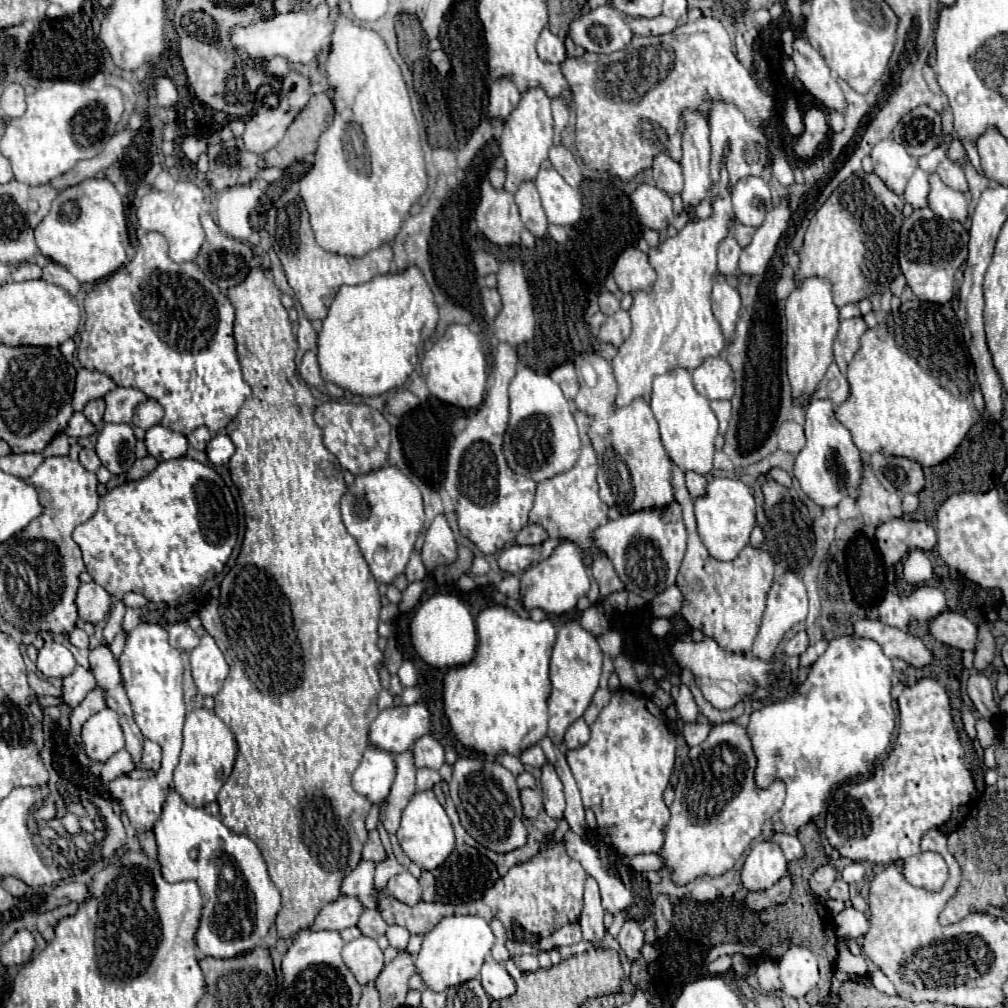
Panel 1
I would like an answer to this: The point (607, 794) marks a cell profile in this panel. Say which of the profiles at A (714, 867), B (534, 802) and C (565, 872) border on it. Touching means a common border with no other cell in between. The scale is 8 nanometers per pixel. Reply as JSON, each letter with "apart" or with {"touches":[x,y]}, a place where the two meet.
{"A":{"touches":[663,829]},"B":"apart","C":"apart"}

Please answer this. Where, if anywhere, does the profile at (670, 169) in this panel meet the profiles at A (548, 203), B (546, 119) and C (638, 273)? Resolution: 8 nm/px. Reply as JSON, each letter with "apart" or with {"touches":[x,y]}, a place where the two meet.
{"A":"apart","B":"apart","C":"apart"}

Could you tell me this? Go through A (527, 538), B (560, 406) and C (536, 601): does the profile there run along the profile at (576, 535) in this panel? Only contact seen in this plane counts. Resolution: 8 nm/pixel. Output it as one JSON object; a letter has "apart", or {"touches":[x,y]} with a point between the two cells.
{"A":{"touches":[541,526]},"B":{"touches":[578,456]},"C":{"touches":[572,541]}}

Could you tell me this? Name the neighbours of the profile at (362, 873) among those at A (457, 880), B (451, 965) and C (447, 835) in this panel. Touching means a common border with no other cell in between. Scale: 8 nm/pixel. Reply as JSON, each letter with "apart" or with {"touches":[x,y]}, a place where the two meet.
{"A":"apart","B":"apart","C":"apart"}

